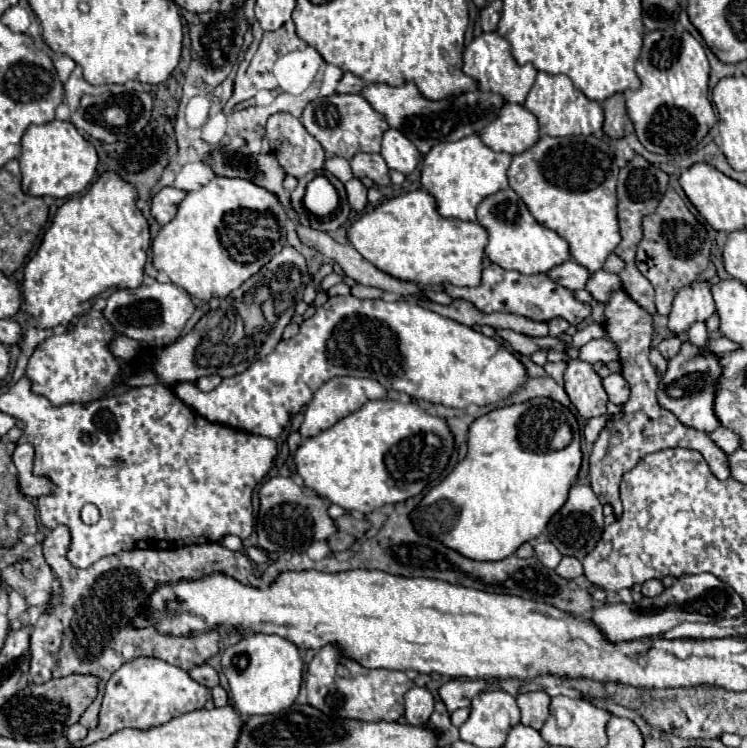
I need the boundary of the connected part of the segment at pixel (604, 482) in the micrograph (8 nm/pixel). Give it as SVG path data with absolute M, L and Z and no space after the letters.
M625 291L613 293L611 301L607 303L605 315L607 315L605 329L609 333L607 337L619 347L621 373L631 387L631 397L621 407L621 415L615 417L609 423L609 427L605 425L603 433L599 435L599 439L593 445L593 453L589 459L591 461L589 481L591 481L593 493L599 497L601 503L611 503L615 515L619 517L623 511L621 497L619 497L619 485L621 485L623 475L627 471L631 471L645 455L657 453L663 449L673 449L673 447L699 451L705 457L705 461L709 463L713 475L717 479L727 479L731 475L731 471L727 471L727 453L719 451L719 447L715 447L715 443L711 443L709 433L695 431L693 427L679 423L679 419L675 419L675 415L671 415L671 411L667 411L665 407L659 407L659 401L655 399L663 373L659 373L649 361L651 335L653 335L651 315L643 307L639 307Z

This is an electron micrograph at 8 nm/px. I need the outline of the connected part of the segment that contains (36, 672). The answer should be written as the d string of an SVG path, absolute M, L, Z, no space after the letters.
M47 533L43 541L43 555L47 565L55 571L61 585L51 593L51 601L47 609L41 613L31 633L31 679L35 683L45 683L53 677L67 677L71 673L93 673L99 677L99 695L95 703L91 703L81 717L81 725L87 729L97 727L99 723L99 707L103 701L105 685L109 677L127 661L137 657L157 657L171 665L177 665L189 671L195 665L207 663L213 655L219 653L221 633L219 629L191 633L183 637L163 635L153 625L137 629L133 627L133 619L143 615L151 619L151 609L147 607L147 599L157 591L159 585L175 585L183 579L193 581L215 573L225 573L241 581L243 585L251 585L253 567L245 553L231 551L221 547L219 543L205 543L179 547L175 551L159 551L159 549L135 549L121 551L117 555L109 555L99 559L95 565L87 569L75 569L65 557L65 545L69 543L69 535Z

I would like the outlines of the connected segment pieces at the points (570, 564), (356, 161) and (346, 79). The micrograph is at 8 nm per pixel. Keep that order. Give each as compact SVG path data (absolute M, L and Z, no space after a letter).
M563 557L563 561L557 565L555 571L563 575L563 579L575 579L583 575L583 565L575 557Z
M357 153L351 159L351 169L355 177L369 177L377 187L391 185L389 179L389 167L385 159L377 153Z
M345 73L343 79L341 79L339 85L337 85L337 93L361 93L363 87L365 87L363 79L359 79L359 77L353 75L353 73Z

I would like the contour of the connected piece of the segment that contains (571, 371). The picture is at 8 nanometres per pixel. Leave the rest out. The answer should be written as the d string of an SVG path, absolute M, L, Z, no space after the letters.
M571 359L565 371L565 391L583 419L599 417L607 409L607 393L591 363Z

